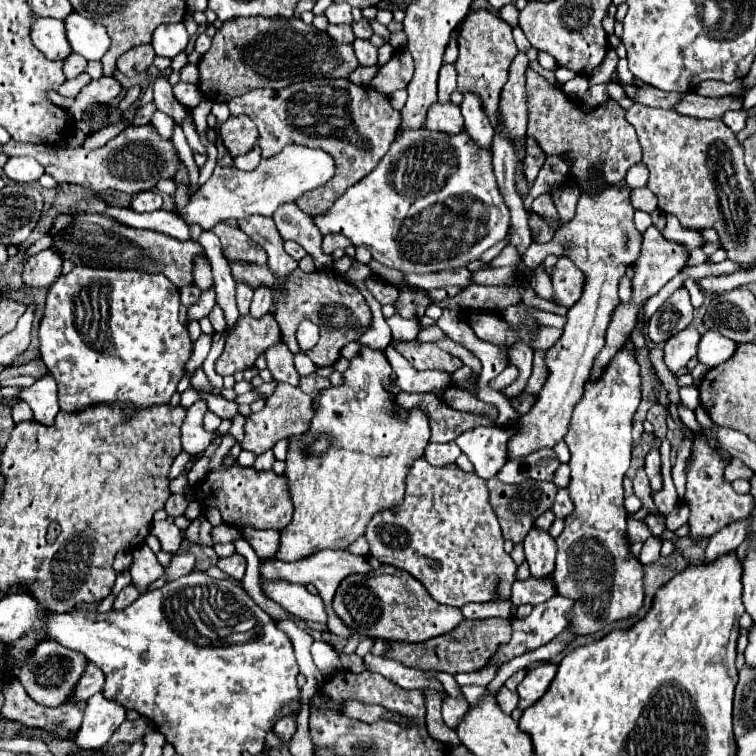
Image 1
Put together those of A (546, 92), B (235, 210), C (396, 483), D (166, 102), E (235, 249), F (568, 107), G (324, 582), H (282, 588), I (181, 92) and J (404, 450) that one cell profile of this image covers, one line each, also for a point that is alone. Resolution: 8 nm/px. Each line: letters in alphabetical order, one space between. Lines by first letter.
A F
B
C J
D
E
G
H
I

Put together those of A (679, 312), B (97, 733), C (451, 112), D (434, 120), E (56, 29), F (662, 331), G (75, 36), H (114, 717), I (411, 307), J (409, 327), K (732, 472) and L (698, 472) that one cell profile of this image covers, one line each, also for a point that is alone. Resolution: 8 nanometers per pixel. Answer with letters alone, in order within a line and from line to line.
A F
B H
C D
E
G
I
J
K
L

